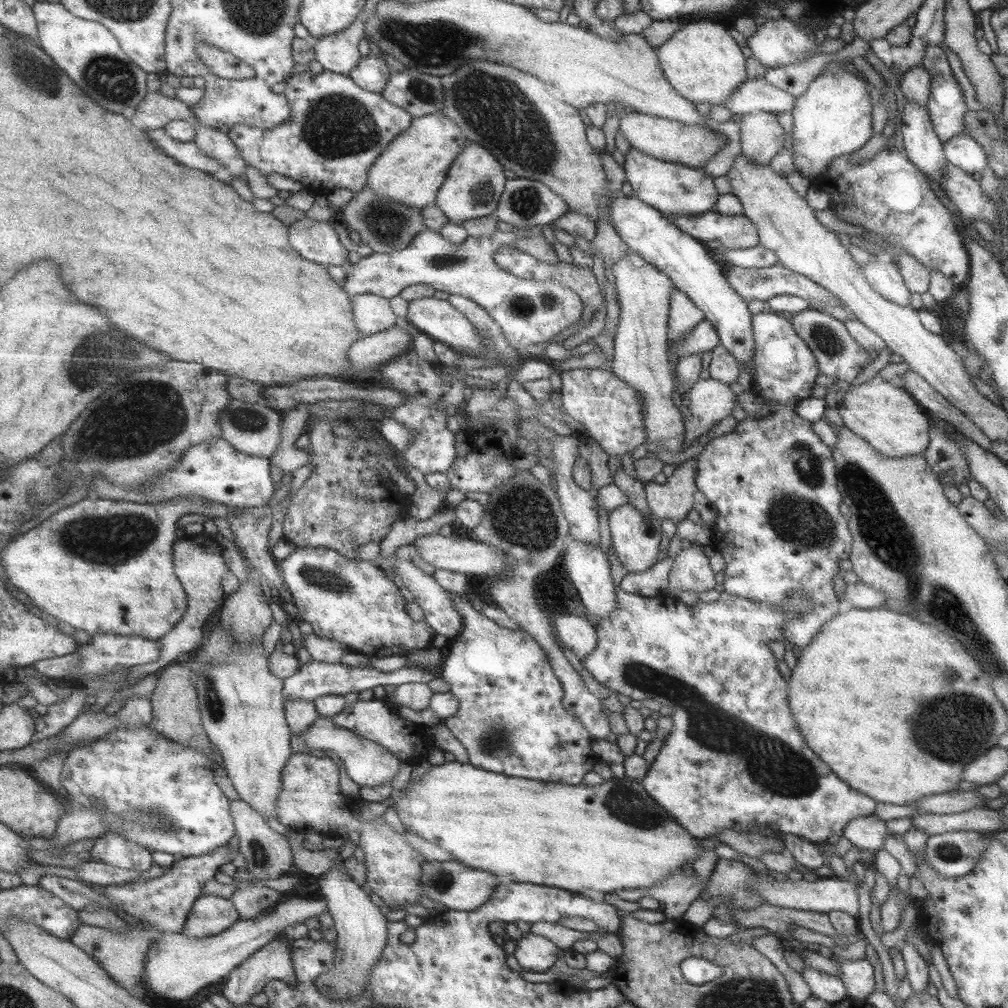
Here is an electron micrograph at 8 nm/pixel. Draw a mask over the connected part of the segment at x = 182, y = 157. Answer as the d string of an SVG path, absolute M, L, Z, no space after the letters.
M144 128L144 133L171 158L179 164L191 169L198 169L207 173L225 169L223 162L207 156L195 141L181 142L175 140L165 129Z

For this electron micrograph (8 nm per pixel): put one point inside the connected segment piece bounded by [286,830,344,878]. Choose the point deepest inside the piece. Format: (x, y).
(317, 863)

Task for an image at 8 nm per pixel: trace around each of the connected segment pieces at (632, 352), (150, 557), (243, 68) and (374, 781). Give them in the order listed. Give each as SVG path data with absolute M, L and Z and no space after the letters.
M628 250L619 262L609 264L614 276L616 295L618 296L619 320L613 336L613 355L608 362L611 371L616 377L624 380L631 388L640 394L642 400L643 422L647 431L647 442L659 443L662 449L678 452L684 440L683 409L675 406L671 399L674 391L674 378L668 363L668 311L671 293L674 291L673 283L665 274L659 272L654 266L645 262L636 252Z
M181 496L176 500L157 502L156 504L130 502L125 500L113 500L99 498L97 500L84 498L73 505L65 507L61 511L52 514L37 527L17 536L11 545L3 549L2 560L7 569L10 582L21 592L27 594L35 606L41 606L46 614L51 614L59 621L67 622L77 629L83 629L89 635L93 634L121 634L123 636L141 636L149 640L159 641L167 636L171 630L181 622L188 609L188 595L178 574L175 572L174 545L177 541L177 529L175 524L187 514L200 514L209 518L220 517L229 519L233 515L233 507L225 504L210 502L200 496Z
M197 43L197 53L203 65L222 79L243 80L256 76L253 66L229 52L211 47L207 43Z
M320 716L316 724L307 732L303 734L293 732L292 740L297 753L306 753L311 749L337 753L342 762L345 762L351 778L362 787L379 786L379 784L387 784L387 782L395 780L397 774L401 772L401 764L404 762L398 754L393 754L393 751L386 746L359 736L353 730L337 726L331 717Z

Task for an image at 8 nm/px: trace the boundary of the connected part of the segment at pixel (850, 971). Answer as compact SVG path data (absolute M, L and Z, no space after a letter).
M831 955L832 960L836 960L839 965L839 980L844 984L847 998L859 1001L866 1001L867 996L872 994L874 988L873 966L866 959L851 961L839 960L835 955Z

